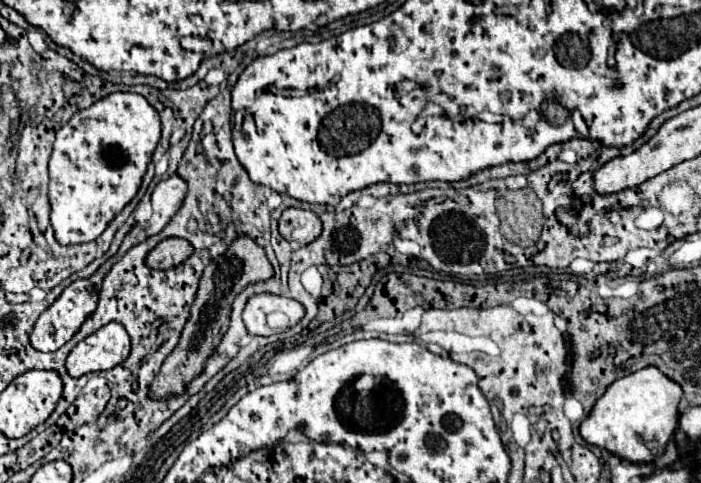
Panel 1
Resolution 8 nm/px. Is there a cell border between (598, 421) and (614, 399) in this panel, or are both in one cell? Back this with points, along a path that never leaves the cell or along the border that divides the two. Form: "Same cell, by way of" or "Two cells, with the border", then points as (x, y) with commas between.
Same cell, by way of (606, 419)

